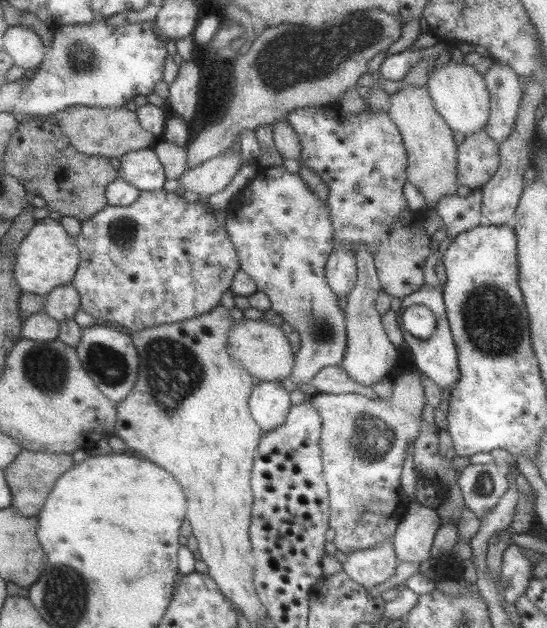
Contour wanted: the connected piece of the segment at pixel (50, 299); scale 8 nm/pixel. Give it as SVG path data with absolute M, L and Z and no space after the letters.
M71 284L57 286L46 294L43 310L53 320L69 320L80 308L80 298Z

